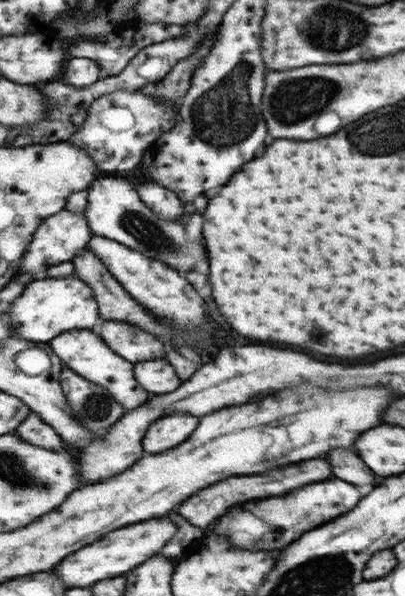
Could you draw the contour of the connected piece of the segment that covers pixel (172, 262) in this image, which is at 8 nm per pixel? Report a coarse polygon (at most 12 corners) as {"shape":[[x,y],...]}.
{"shape":[[100,175],[85,209],[109,237],[181,273],[206,257],[179,219],[158,217],[136,187]]}

